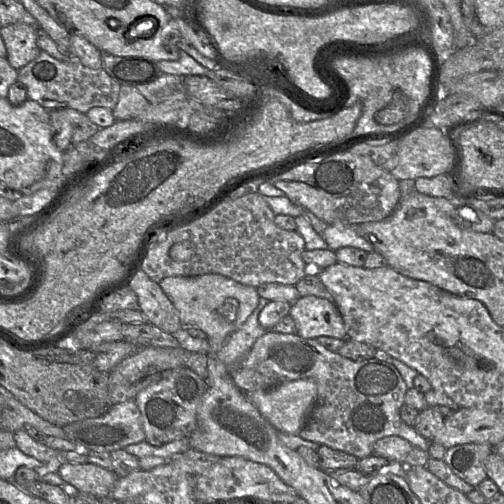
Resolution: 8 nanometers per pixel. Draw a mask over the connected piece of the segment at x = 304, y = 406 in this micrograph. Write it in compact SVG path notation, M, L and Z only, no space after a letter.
M298 379L246 394L277 431L298 435L316 402L317 384L313 379Z

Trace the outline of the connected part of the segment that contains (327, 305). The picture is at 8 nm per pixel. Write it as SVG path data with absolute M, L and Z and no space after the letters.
M316 296L300 297L292 304L289 316L296 324L296 333L305 339L328 336L348 339L343 318L336 305Z

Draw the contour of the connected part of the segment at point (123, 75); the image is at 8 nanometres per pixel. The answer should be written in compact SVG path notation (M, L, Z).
M102 53L102 68L120 85L136 87L156 80L162 73L155 62L140 57Z

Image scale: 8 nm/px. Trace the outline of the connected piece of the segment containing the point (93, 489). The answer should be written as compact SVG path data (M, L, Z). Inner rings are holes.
M64 462L57 473L69 488L99 499L111 497L118 476L110 470L92 463L72 464Z

